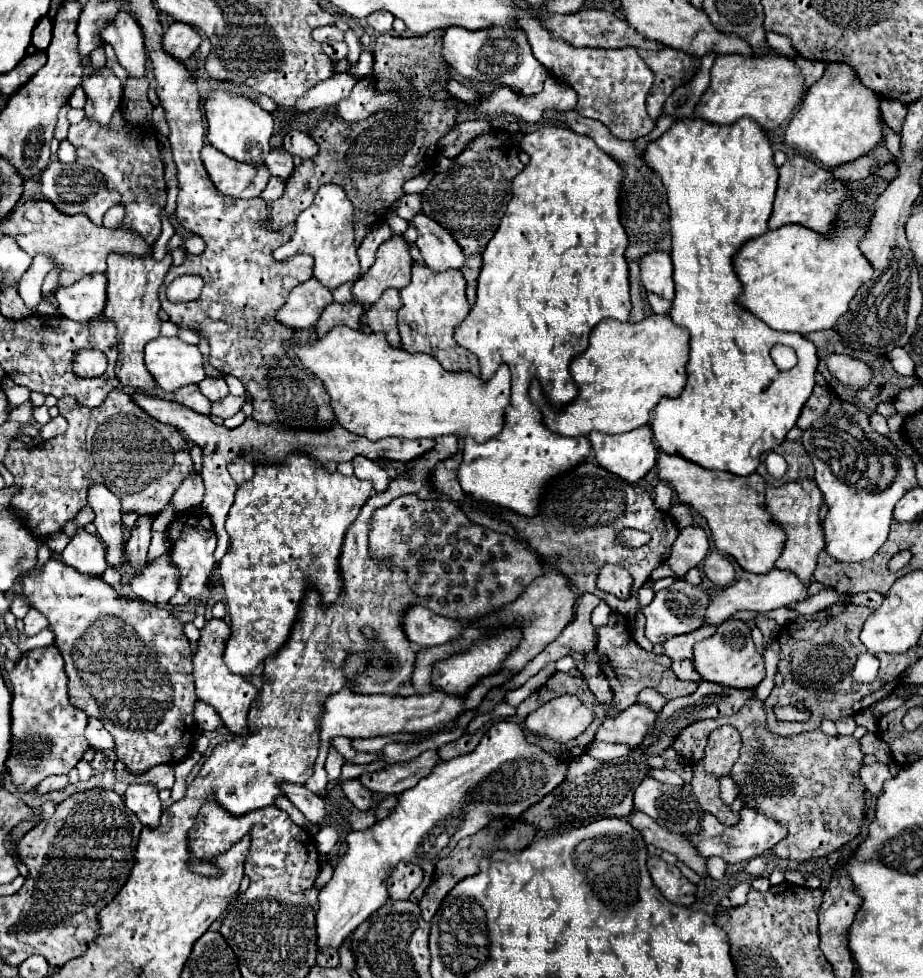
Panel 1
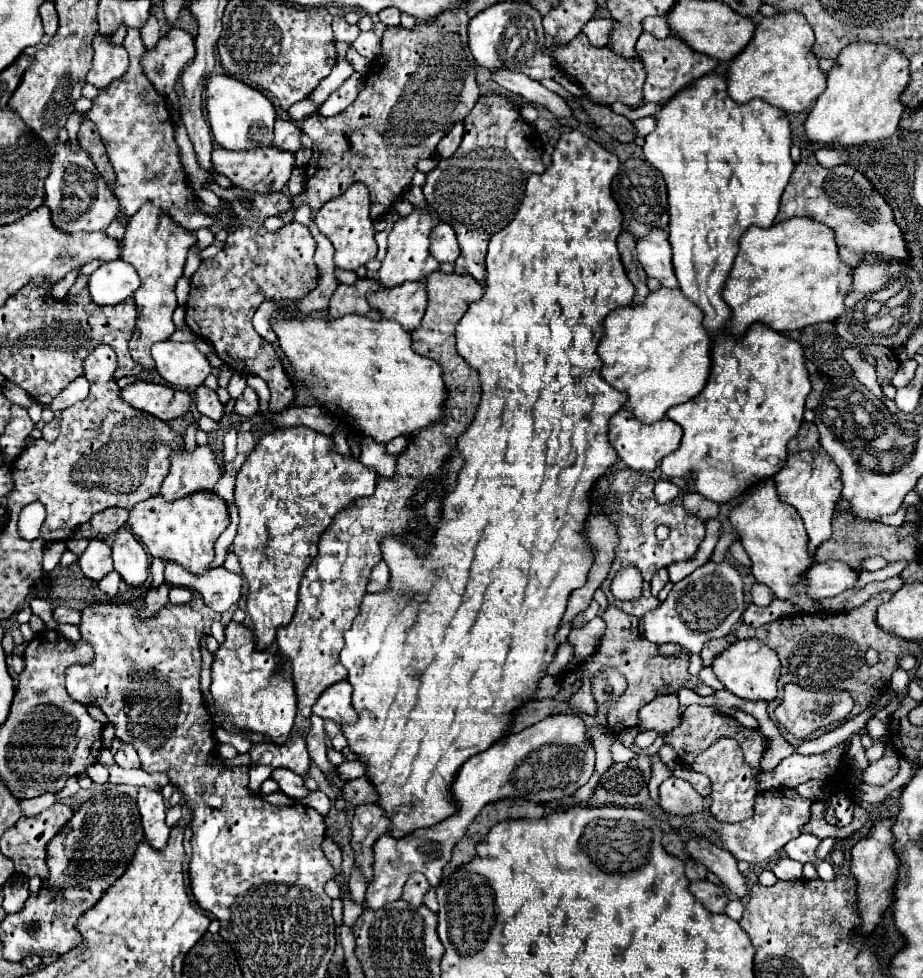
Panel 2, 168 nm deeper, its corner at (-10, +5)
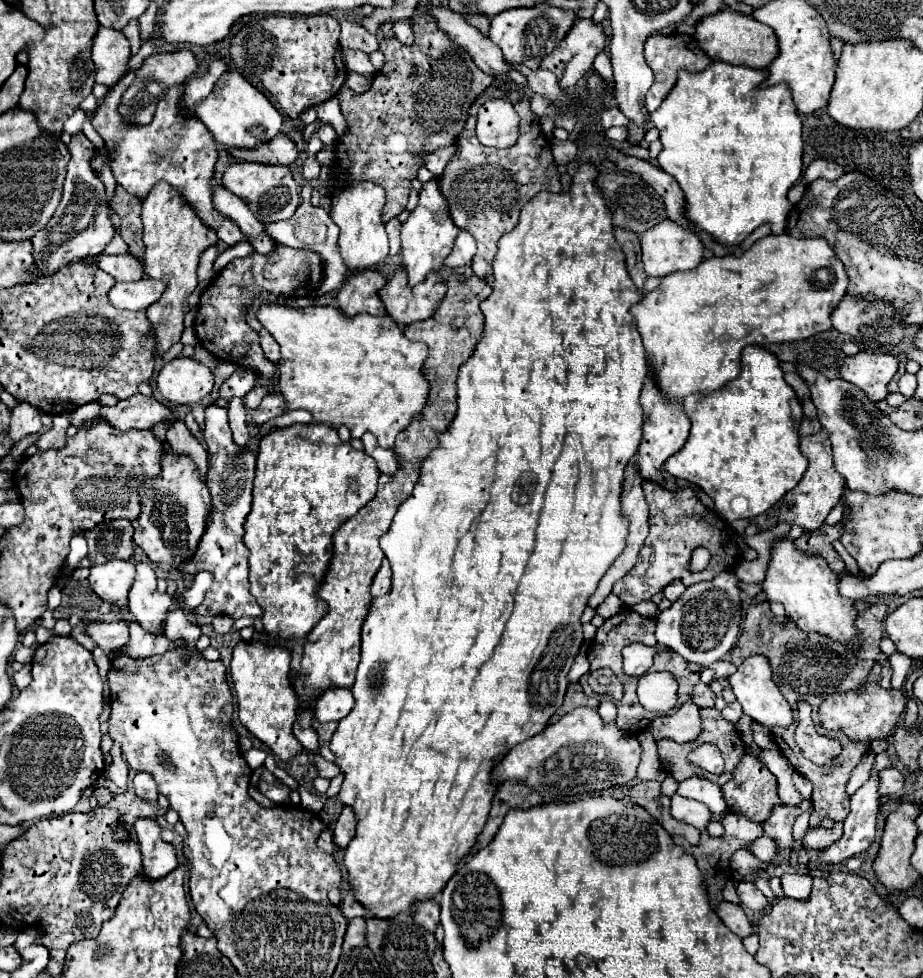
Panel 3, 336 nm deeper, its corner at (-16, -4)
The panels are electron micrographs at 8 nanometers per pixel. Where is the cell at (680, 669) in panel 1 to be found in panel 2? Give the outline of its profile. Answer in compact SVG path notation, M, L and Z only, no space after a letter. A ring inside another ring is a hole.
M704 667L702 671L700 671L700 675L698 675L700 679L702 679L702 683L704 685L708 685L708 687L712 687L712 689L724 689L724 685L718 681L718 677L714 675L714 671L712 671L712 667Z

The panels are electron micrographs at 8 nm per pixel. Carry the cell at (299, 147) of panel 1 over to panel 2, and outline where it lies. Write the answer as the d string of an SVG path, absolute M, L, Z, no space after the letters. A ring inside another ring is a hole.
M276 121L274 127L274 139L272 139L272 147L282 149L282 151L290 151L296 153L302 143L300 143L300 129L292 123L292 121Z

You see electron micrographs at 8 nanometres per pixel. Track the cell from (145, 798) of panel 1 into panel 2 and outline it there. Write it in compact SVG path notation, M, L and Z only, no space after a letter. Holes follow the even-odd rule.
M142 787L138 791L136 805L140 811L140 819L142 819L144 839L150 843L150 847L164 849L168 835L170 835L170 829L164 823L164 817L166 817L164 797L160 795L160 791L152 791L152 789Z

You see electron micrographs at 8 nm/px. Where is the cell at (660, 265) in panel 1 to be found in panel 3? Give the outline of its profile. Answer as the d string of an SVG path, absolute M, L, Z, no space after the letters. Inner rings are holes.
M664 220L654 228L650 228L648 232L644 232L640 236L640 246L642 246L644 270L648 276L656 276L656 278L664 278L666 274L672 274L678 270L692 270L702 262L702 254L704 254L704 246L700 238L694 232L688 232L680 228L680 224L670 220Z

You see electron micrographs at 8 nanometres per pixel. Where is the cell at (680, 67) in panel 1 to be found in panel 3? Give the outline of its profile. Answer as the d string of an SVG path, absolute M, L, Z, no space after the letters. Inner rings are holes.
M654 34L646 40L644 44L644 56L648 66L654 72L654 84L646 94L646 110L654 112L660 108L660 104L664 102L664 98L672 92L672 88L676 86L678 80L678 72L680 70L688 70L688 72L702 72L708 64L712 64L712 60L700 50L700 46L696 44L696 40L692 36L686 34L670 34L670 36L662 36L662 34Z

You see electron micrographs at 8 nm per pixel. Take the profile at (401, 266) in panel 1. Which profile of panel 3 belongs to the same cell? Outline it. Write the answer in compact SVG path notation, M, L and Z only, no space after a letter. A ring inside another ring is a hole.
M430 180L424 184L422 192L420 192L420 200L418 206L410 212L410 218L402 224L400 230L400 240L402 240L402 262L400 266L406 270L408 274L408 286L416 286L422 280L426 280L426 276L430 272L438 272L444 268L444 260L448 256L448 252L452 250L452 242L456 238L460 230L454 226L454 222L448 216L448 206L444 202L444 196L440 194L438 182Z

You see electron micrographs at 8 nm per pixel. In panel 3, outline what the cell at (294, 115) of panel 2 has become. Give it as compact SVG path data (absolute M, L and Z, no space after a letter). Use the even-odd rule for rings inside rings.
M336 96L326 100L326 102L322 102L322 104L318 104L316 112L318 112L318 122L332 124L338 134L344 130L344 116L340 112L340 104L338 104Z

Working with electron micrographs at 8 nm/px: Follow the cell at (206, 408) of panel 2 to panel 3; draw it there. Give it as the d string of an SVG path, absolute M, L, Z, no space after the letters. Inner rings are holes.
M216 404L206 406L206 422L204 422L204 440L210 454L210 470L208 470L208 488L212 494L212 514L208 520L208 528L200 540L196 554L180 566L186 574L196 574L200 570L208 570L214 574L214 584L206 592L206 600L196 608L202 616L218 616L228 614L232 618L262 616L262 608L250 596L248 584L248 550L242 542L244 536L244 518L250 512L252 504L252 480L256 468L256 454L244 448L244 452L234 444L232 430L228 424L228 410Z

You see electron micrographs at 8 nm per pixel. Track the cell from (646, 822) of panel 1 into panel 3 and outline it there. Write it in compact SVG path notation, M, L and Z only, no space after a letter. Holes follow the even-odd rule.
M742 880L736 888L738 892L738 898L740 898L740 904L752 912L758 912L758 910L764 910L768 906L768 898L756 888L754 882L750 880Z

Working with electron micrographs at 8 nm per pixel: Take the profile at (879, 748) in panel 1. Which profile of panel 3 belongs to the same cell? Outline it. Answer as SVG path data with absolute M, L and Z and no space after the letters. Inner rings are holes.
M868 750L868 752L862 756L860 764L858 764L856 770L852 772L850 782L848 782L848 786L846 786L846 792L848 792L848 794L854 794L854 792L870 778L870 768L872 768L872 764L874 764L874 758L876 758L876 754L874 754L872 750Z

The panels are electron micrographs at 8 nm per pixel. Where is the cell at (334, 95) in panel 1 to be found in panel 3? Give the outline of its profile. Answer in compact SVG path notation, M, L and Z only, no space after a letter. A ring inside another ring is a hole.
M236 162L230 164L222 176L222 184L236 196L244 198L252 214L260 222L278 222L288 220L300 204L300 186L296 184L288 166L272 166L258 162Z

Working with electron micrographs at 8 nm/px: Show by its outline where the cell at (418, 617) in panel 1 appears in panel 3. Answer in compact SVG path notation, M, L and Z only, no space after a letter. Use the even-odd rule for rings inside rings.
M382 560L382 566L380 570L376 572L374 576L374 582L372 582L372 596L382 596L386 592L390 592L390 582L392 582L392 572L390 572L390 564L388 560Z

